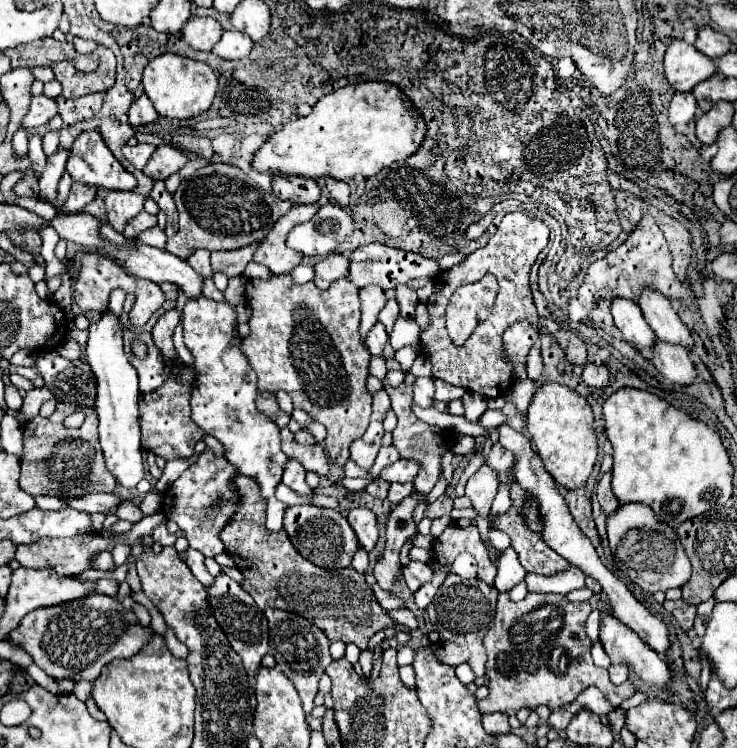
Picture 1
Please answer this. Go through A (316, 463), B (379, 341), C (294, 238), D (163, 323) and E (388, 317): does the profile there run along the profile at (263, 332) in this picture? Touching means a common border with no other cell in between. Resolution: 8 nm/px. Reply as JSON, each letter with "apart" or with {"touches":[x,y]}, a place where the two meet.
{"A":{"touches":[326,452]},"B":{"touches":[367,350]},"C":"apart","D":"apart","E":"apart"}

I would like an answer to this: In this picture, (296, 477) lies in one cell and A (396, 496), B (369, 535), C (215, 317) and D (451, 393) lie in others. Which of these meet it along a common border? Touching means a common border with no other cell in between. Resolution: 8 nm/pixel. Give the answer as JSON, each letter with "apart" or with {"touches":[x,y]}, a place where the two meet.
{"A":"apart","B":"apart","C":{"touches":[283,469]},"D":"apart"}

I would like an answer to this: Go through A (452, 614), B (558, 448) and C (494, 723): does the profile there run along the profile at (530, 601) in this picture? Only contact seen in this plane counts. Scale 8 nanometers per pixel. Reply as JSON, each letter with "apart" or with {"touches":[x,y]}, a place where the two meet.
{"A":{"touches":[487,631]},"B":"apart","C":{"touches":[496,712]}}

